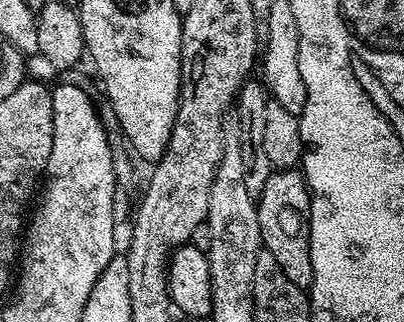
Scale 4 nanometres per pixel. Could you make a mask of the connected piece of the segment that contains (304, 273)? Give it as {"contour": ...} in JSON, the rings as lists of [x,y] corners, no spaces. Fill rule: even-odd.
{"contour":[[[297,168],[274,169],[268,183],[264,183],[264,191],[256,198],[258,226],[262,236],[262,248],[267,249],[276,263],[280,263],[284,275],[296,283],[296,287],[309,290],[312,283],[312,255],[310,254],[310,188],[306,186],[306,178]]]}

